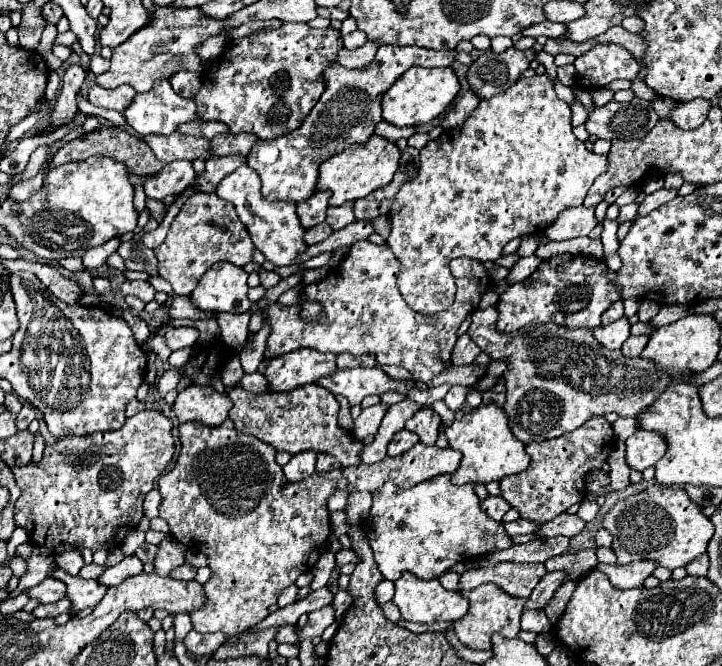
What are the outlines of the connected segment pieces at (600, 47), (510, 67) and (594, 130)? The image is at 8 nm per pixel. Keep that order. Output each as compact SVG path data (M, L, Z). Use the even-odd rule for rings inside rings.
M596 44L574 60L576 82L580 88L594 90L608 86L614 80L634 80L638 76L638 62L618 44Z
M514 46L502 54L484 52L468 68L468 84L480 100L492 98L494 94L510 88L518 76L536 58L534 50L516 50Z
M616 100L602 108L594 108L584 122L586 132L604 140L634 140L644 138L646 130L652 130L658 122L658 114L646 100L634 100L630 104L620 104Z

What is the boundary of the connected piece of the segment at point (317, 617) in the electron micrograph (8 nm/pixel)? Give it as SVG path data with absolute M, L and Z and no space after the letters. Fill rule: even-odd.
M322 606L322 610L314 610L310 612L310 618L308 618L308 624L298 630L298 636L300 638L314 638L314 636L322 636L322 632L334 622L334 606Z

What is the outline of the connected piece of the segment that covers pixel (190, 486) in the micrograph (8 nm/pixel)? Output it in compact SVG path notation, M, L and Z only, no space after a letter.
M226 418L222 422L222 426L206 426L202 422L186 422L186 424L180 424L180 440L182 440L182 450L180 450L180 456L178 456L178 462L176 466L162 474L160 480L158 480L158 490L162 494L162 502L160 502L160 518L164 518L168 524L170 524L170 534L178 540L178 542L184 542L188 548L192 550L198 550L202 552L206 558L208 558L208 566L212 570L212 576L210 580L202 586L204 588L204 594L206 594L206 606L202 606L202 610L194 610L190 612L190 620L192 620L192 626L196 632L222 632L226 636L234 636L234 634L242 634L242 630L248 630L250 626L256 626L258 622L262 622L262 618L266 618L268 614L268 606L276 604L276 598L278 594L296 582L296 578L304 572L310 572L312 566L318 562L318 558L326 552L326 540L328 540L328 534L330 534L330 512L326 508L326 500L334 494L334 490L344 489L348 485L348 481L342 478L340 470L333 470L326 472L326 474L318 474L314 472L310 478L306 480L300 480L300 482L288 482L282 468L276 464L274 460L274 454L276 450L272 446L268 446L266 442L254 438L254 436L246 436L246 434L240 434L232 420Z

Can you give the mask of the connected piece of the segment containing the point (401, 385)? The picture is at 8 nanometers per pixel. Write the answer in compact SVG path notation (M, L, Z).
M336 368L334 374L318 378L318 386L330 390L332 394L342 394L352 406L356 406L370 394L384 394L388 390L406 394L414 386L414 382L392 380L380 368L350 368L350 370Z

